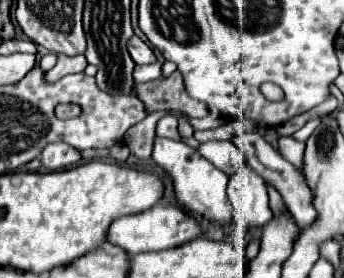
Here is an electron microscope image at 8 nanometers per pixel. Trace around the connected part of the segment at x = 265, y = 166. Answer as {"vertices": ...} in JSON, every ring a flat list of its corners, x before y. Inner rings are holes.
{"vertices":[[242,132,234,138,234,142,238,144,238,148,242,150,246,162,268,182,272,184,280,194,282,194,282,200,288,208,288,212,292,214,294,222,298,228,308,228,310,224,314,224,314,218,318,218,318,212,314,210,312,206,312,194,310,194,310,188,306,188,306,180,304,176,288,162,280,156,278,150,274,150,260,132]]}

